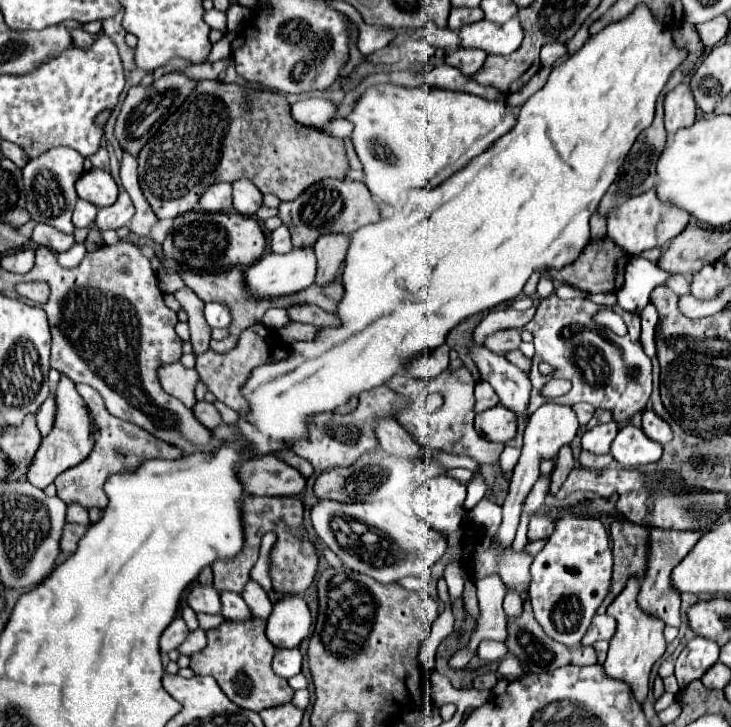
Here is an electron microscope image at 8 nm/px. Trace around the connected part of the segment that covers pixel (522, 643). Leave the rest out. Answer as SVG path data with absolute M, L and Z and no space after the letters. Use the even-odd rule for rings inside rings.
M527 600L523 602L521 616L517 616L517 618L507 616L507 642L505 642L505 646L511 654L515 654L519 660L523 660L527 670L531 670L531 672L555 670L555 668L567 666L567 664L595 664L597 662L597 654L591 646L581 646L581 644L579 646L563 646L561 642L547 638L543 628L533 618L533 610L531 610L531 604Z

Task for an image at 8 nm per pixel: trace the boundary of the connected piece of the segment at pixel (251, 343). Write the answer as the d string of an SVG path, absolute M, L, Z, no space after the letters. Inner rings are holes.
M255 324L255 326L247 328L247 330L243 330L241 340L239 340L239 344L233 350L223 352L223 354L217 354L217 352L209 350L209 352L197 356L197 366L195 368L197 368L199 376L201 376L201 380L205 382L207 390L213 392L217 396L217 400L225 402L229 408L233 408L237 412L243 412L247 408L247 402L241 396L239 388L247 380L249 372L255 366L261 366L265 362L281 360L285 354L287 354L287 344L279 338L277 330L271 330L271 328L263 326L263 324Z

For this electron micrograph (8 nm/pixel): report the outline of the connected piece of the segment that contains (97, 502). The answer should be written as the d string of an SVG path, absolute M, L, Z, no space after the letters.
M77 384L79 394L83 396L85 404L93 419L93 437L95 440L93 452L87 460L83 460L79 466L65 470L63 474L59 474L55 478L55 486L57 486L57 496L65 502L65 504L79 504L83 508L105 508L107 506L107 496L103 492L103 482L107 480L107 476L121 472L121 470L133 470L137 468L145 458L179 458L181 450L177 446L171 446L163 440L157 440L155 436L151 436L149 432L145 432L143 428L125 422L121 418L115 418L109 414L107 406L103 404L103 398L99 392L95 392L95 388L87 386L87 384Z

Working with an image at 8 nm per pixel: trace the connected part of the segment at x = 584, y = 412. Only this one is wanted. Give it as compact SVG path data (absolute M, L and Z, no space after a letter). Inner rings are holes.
M573 404L571 408L575 410L577 420L579 420L579 424L581 424L581 426L585 426L585 424L591 420L593 412L595 412L595 408L593 408L591 404Z

